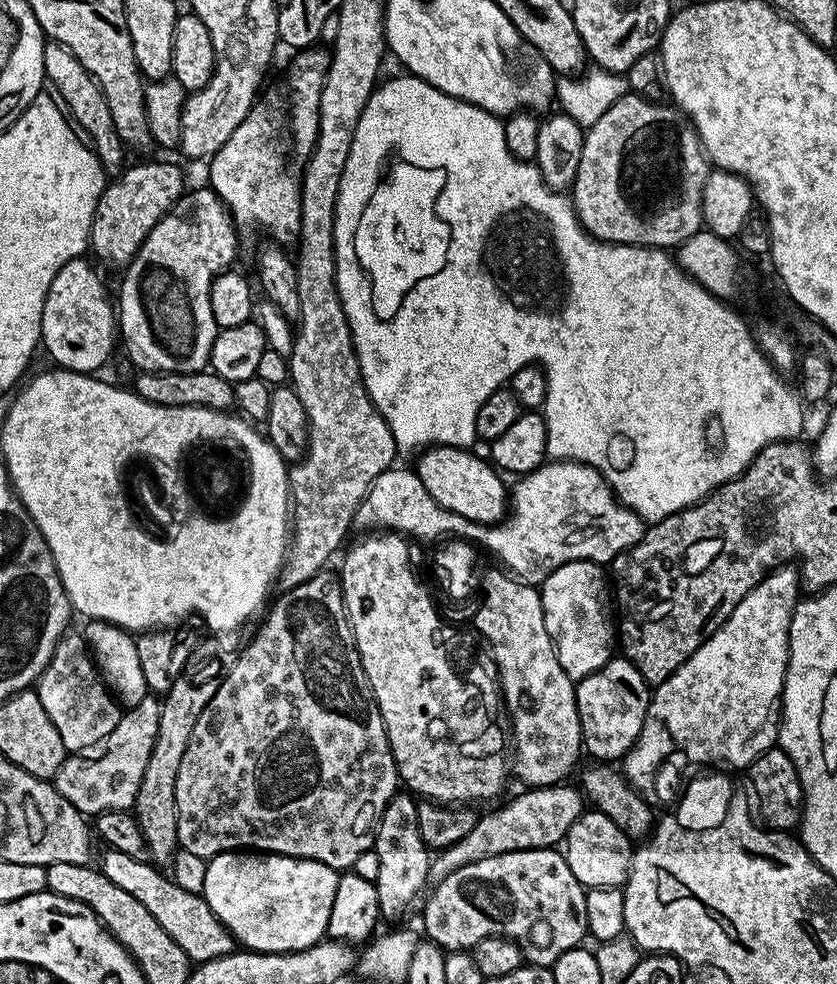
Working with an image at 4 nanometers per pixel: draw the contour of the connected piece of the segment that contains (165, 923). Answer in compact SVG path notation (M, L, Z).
M108 848L105 853L98 861L100 872L106 874L114 886L138 898L138 902L142 902L142 906L154 914L158 926L162 926L162 930L166 930L166 934L170 934L170 938L174 938L174 942L186 950L189 960L201 965L237 951L238 945L231 930L217 918L214 910L210 910L201 893L182 890L182 886L173 882L171 875L164 873L163 876L160 873L163 871L147 859L130 858L130 854L122 854L122 850L113 848Z

